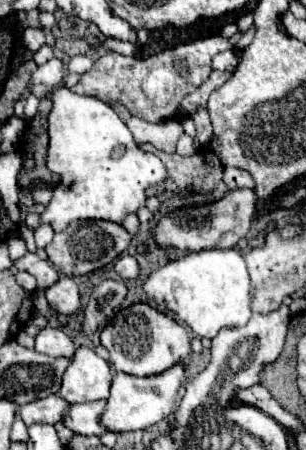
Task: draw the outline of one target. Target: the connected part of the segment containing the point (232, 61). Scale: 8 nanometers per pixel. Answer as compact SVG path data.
M227 50L218 53L212 60L212 69L233 72L239 61L237 50Z

